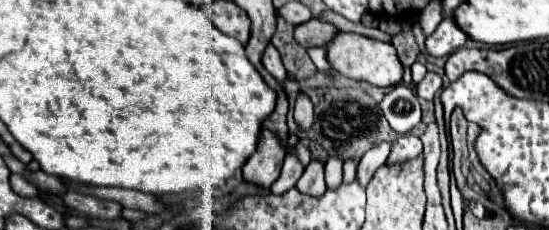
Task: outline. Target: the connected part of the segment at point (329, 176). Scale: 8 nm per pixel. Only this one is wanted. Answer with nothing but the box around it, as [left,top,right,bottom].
[325,157,343,189]

